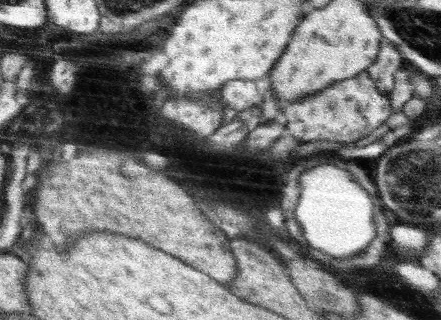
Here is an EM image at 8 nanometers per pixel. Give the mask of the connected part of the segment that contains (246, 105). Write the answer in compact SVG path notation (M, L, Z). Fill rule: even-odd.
M229 80L223 84L220 90L220 98L225 106L236 110L238 113L250 110L254 106L261 105L264 98L257 91L252 80Z

